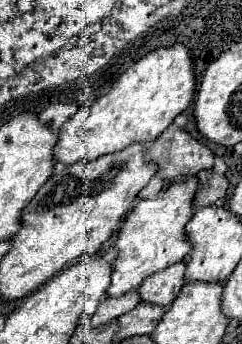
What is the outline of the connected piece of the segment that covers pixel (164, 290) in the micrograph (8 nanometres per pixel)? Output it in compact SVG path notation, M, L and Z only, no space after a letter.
M179 262L143 280L143 284L137 288L141 302L167 308L179 296L179 290L183 286L183 272L185 272L185 264Z

